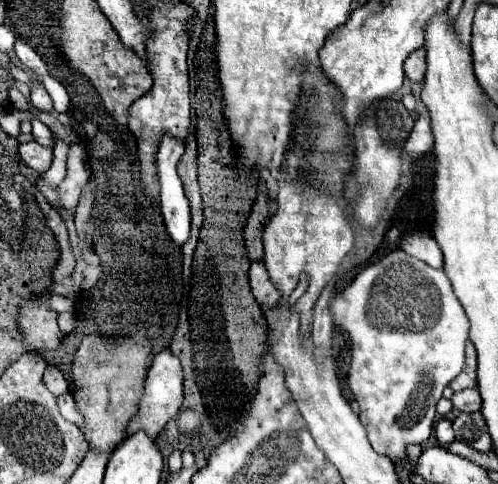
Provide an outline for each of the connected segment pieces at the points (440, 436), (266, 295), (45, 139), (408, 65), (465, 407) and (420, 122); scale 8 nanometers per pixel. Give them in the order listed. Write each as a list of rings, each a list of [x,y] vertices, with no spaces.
[[[439,419],[437,425],[435,425],[435,435],[437,435],[437,441],[439,443],[449,443],[453,437],[453,427],[451,427],[451,421],[447,419]]]
[[[253,261],[253,263],[251,263],[249,281],[251,281],[251,291],[253,291],[257,303],[261,305],[263,311],[267,311],[267,309],[271,309],[271,307],[277,305],[281,293],[279,293],[279,291],[273,287],[273,283],[269,281],[265,263],[261,263],[261,261]]]
[[[33,119],[31,121],[33,129],[31,129],[31,135],[37,143],[45,145],[45,147],[53,147],[55,145],[55,139],[53,139],[53,133],[47,129],[47,125],[43,125],[39,119]]]
[[[417,49],[405,59],[405,75],[415,83],[423,83],[423,79],[425,79],[425,49]]]
[[[463,389],[463,391],[457,391],[453,397],[451,397],[451,403],[455,409],[459,411],[465,411],[465,413],[475,413],[481,409],[481,395],[477,389]]]
[[[419,115],[409,139],[405,141],[405,151],[423,155],[431,149],[433,149],[433,133],[429,125],[429,115]]]

